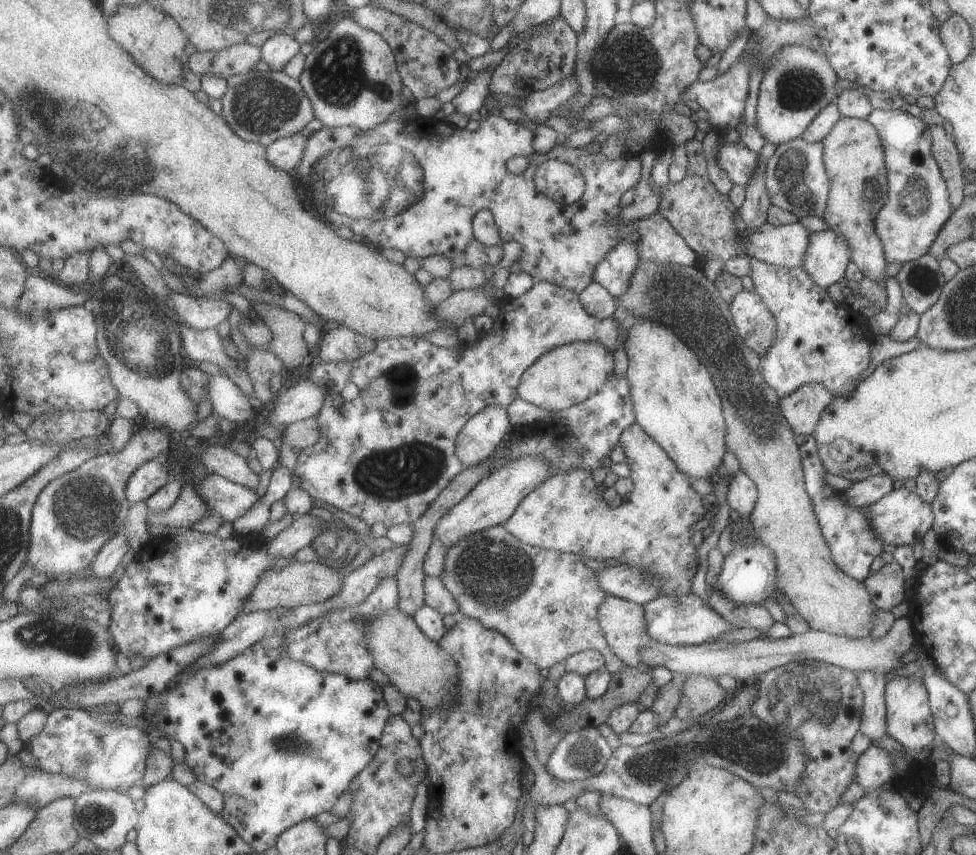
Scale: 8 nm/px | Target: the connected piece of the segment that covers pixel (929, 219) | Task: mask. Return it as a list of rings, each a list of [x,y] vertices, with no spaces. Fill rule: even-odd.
[[[874,109],[867,121],[876,128],[885,150],[888,200],[875,220],[888,264],[906,264],[928,254],[953,210],[946,182],[931,151],[930,127],[902,110]]]

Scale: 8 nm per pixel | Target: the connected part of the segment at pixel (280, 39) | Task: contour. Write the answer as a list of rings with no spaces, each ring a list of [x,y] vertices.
[[[278,34],[270,39],[263,47],[264,61],[266,61],[274,71],[286,70],[286,67],[298,54],[300,54],[302,44],[296,40],[293,34]]]

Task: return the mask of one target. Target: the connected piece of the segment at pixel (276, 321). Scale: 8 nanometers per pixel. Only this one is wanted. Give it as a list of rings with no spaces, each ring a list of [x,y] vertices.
[[[255,304],[255,313],[266,320],[273,333],[269,349],[284,360],[288,369],[300,368],[313,352],[306,340],[308,321],[296,312],[284,310],[274,304]]]

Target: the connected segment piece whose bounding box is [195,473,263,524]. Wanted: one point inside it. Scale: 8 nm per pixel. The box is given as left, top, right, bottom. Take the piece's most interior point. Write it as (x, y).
(227, 499)

